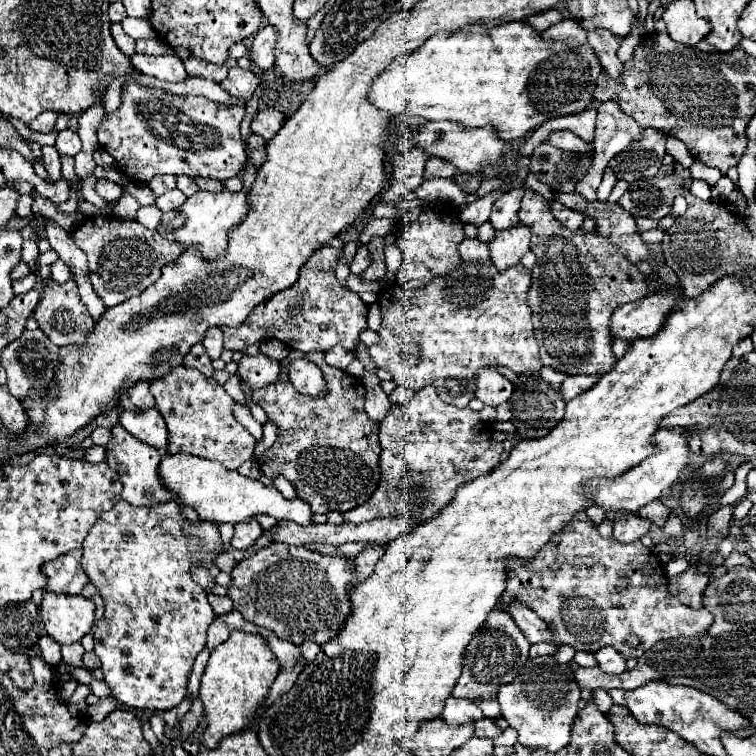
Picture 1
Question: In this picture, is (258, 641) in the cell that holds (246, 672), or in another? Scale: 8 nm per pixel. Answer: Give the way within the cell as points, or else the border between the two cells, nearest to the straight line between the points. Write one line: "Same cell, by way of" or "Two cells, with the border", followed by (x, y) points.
Same cell, by way of (245, 656)

